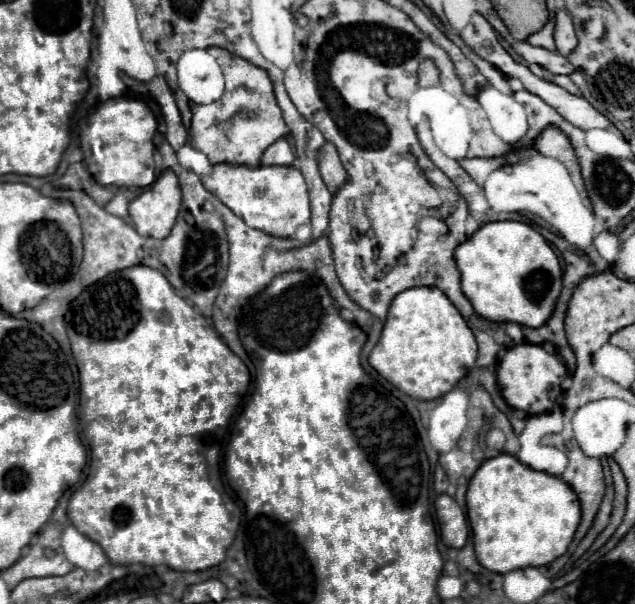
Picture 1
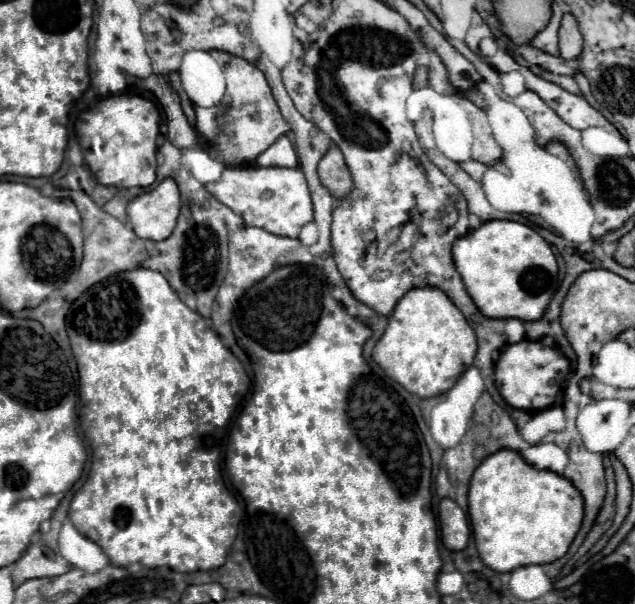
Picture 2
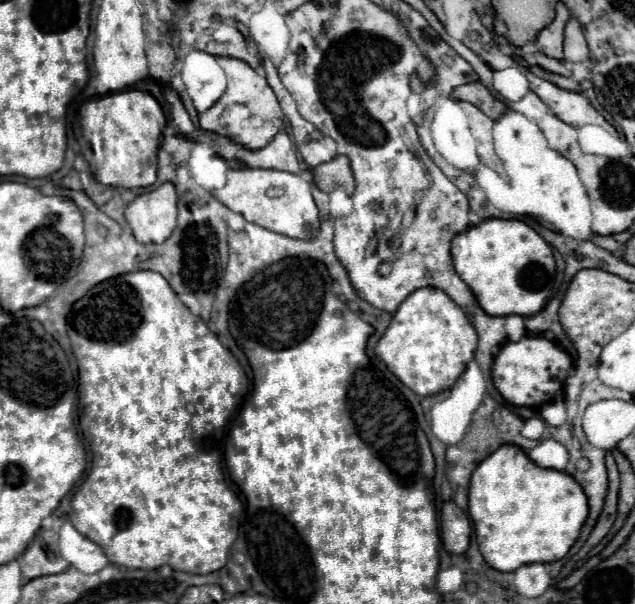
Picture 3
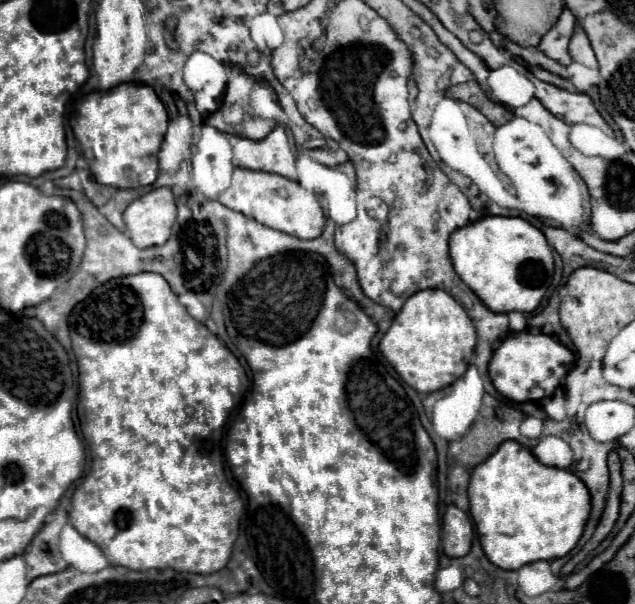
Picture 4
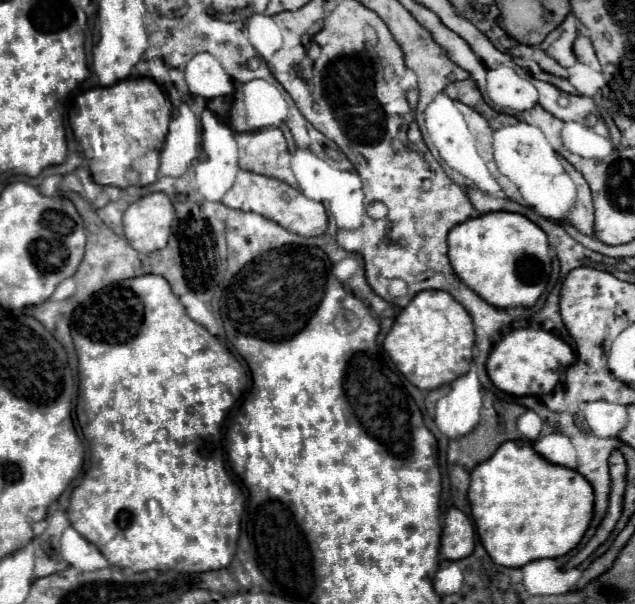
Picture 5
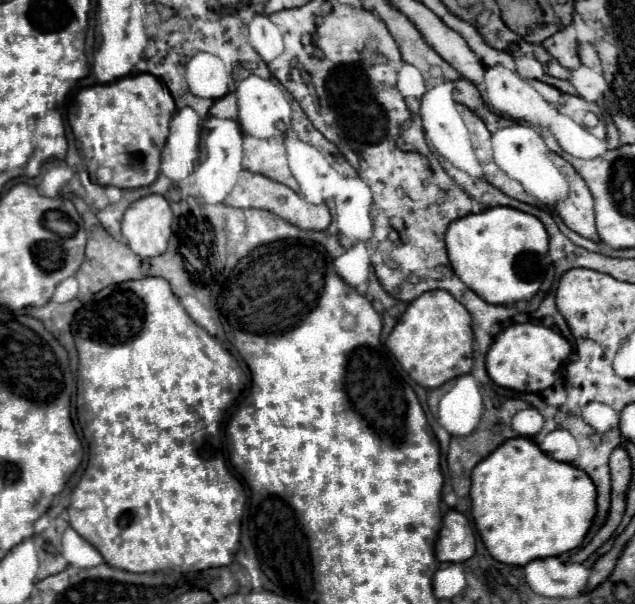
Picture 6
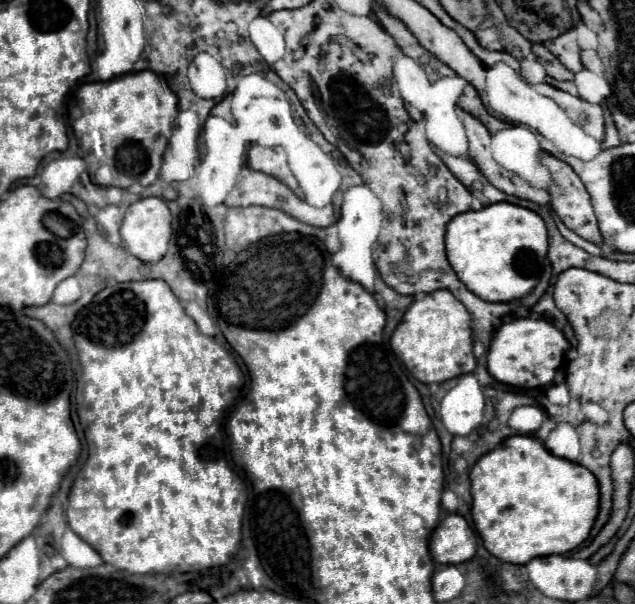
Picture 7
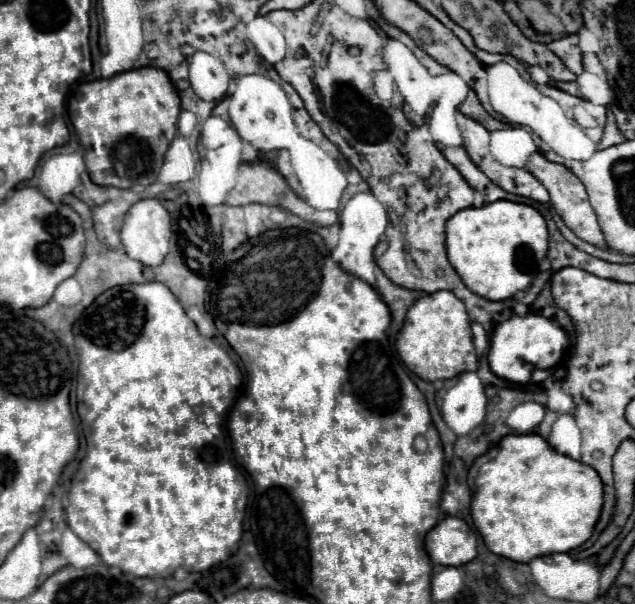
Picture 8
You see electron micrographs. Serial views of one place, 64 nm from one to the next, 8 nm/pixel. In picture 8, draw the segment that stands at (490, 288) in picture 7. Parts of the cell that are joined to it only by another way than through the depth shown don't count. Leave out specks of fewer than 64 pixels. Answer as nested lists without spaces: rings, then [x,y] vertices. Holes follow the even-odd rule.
[[[498,200],[454,214],[446,222],[446,250],[452,268],[472,292],[486,300],[508,300],[526,290],[540,272],[540,262],[548,252],[548,230],[532,206]]]

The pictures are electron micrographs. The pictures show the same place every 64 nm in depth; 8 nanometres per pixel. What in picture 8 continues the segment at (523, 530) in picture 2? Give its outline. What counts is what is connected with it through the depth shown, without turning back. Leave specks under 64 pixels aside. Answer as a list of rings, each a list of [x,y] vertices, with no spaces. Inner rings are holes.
[[[508,434],[486,454],[478,456],[468,470],[472,492],[472,520],[490,552],[514,562],[530,562],[536,556],[570,552],[584,544],[594,530],[602,510],[604,486],[598,472],[578,460],[558,454],[538,434]]]

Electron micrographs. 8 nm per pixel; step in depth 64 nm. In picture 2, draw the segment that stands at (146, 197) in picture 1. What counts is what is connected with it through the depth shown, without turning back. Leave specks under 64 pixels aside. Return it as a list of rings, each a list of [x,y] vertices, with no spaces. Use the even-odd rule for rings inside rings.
[[[164,178],[154,190],[136,196],[128,204],[128,220],[140,238],[166,240],[180,212],[180,192],[172,178]]]

